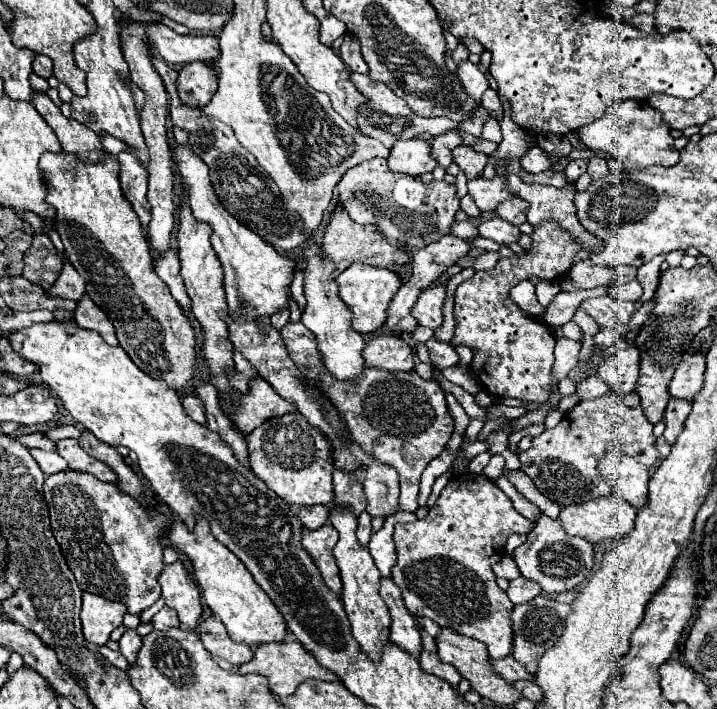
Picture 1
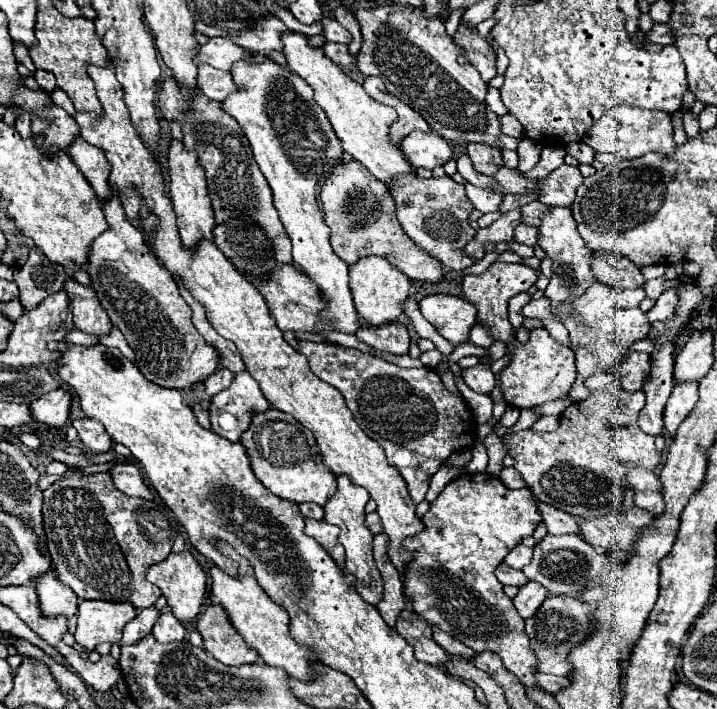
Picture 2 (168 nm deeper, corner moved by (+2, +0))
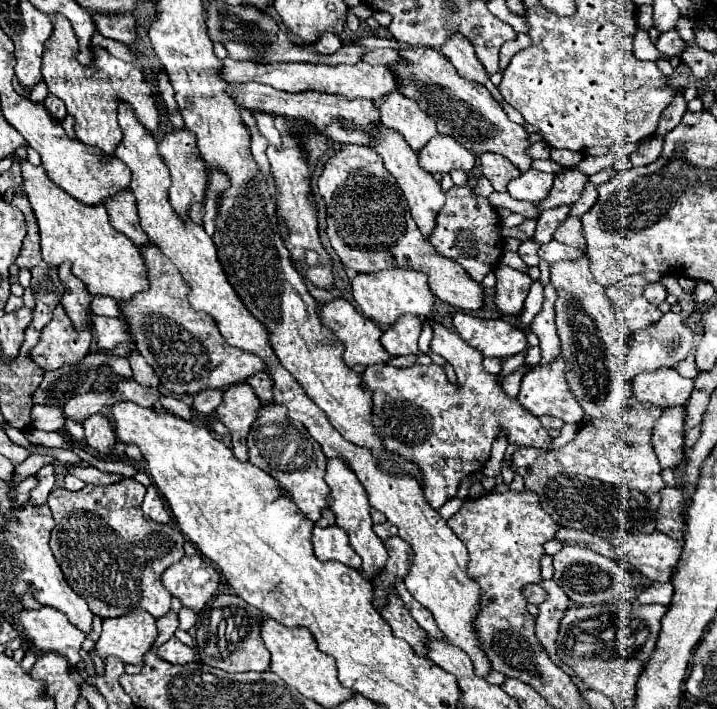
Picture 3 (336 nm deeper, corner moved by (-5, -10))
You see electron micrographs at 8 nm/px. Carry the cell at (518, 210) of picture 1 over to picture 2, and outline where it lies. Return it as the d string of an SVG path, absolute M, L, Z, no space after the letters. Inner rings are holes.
M538 200L534 202L528 202L520 208L520 214L522 214L522 224L528 224L528 226L536 226L540 222L540 216L546 212L548 208L544 204L540 204Z

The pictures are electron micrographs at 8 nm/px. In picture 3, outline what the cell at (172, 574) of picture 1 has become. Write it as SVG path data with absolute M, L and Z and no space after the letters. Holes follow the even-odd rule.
M201 554L185 556L163 572L163 586L177 596L183 606L199 612L217 592L219 574Z

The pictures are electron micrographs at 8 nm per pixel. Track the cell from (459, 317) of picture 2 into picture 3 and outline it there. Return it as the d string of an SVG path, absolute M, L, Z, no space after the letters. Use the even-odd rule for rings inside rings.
M457 312L453 316L453 326L465 342L491 358L507 358L529 346L527 334L503 320L481 320L465 312Z

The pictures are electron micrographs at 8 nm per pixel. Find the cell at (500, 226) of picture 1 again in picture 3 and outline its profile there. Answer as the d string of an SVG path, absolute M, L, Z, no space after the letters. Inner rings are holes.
M551 240L549 244L543 244L539 248L539 258L553 264L553 262L561 262L561 260L579 260L583 256L583 252L579 252L577 248L565 246L557 240Z

